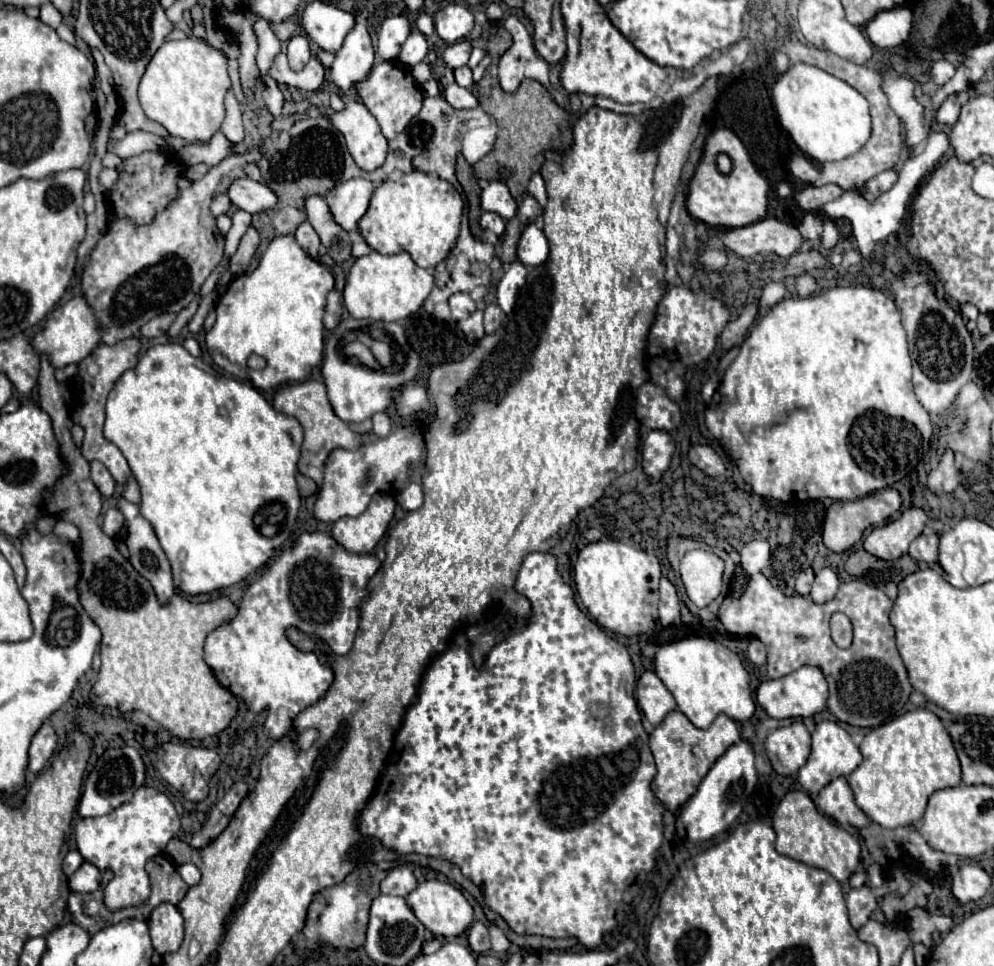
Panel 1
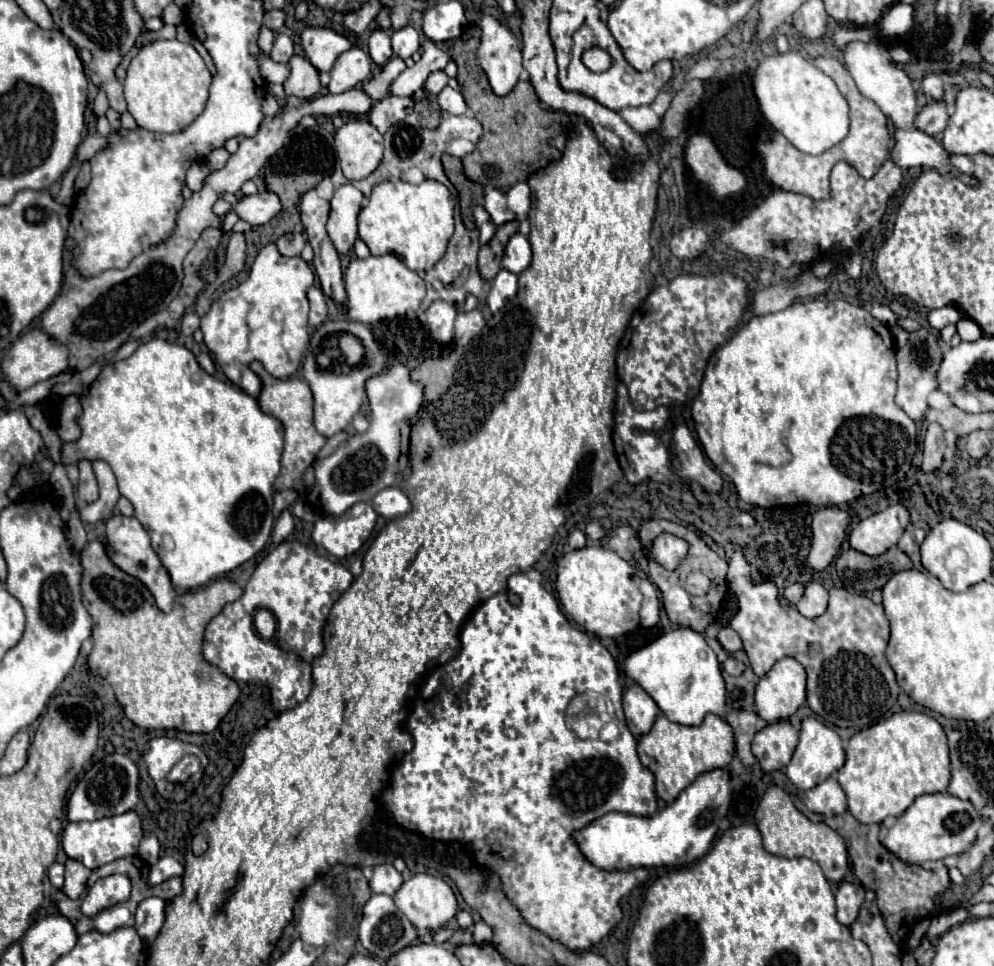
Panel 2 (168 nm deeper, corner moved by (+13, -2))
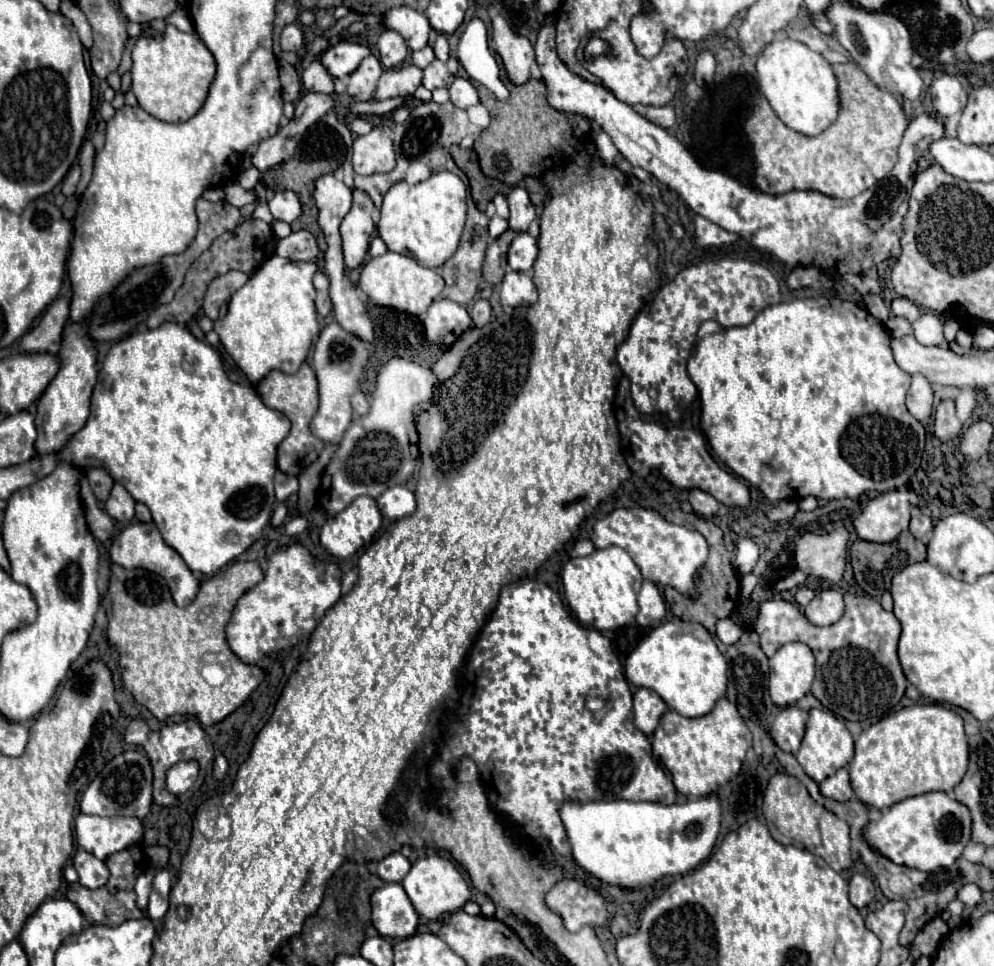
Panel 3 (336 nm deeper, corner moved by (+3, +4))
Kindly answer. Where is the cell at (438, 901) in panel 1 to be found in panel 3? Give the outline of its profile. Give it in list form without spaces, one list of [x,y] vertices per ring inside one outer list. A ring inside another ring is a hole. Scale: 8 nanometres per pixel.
[[[440,855],[418,859],[408,871],[408,875],[402,879],[402,887],[408,893],[414,909],[428,921],[434,921],[444,913],[454,913],[462,909],[464,903],[470,899],[470,887],[458,867],[450,859],[444,859]]]

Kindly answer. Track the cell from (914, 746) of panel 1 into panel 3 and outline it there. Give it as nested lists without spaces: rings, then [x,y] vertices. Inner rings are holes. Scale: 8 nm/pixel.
[[[939,703],[912,705],[880,719],[862,731],[850,763],[856,797],[872,807],[886,809],[906,797],[928,791],[952,791],[968,767],[968,741],[960,715]]]

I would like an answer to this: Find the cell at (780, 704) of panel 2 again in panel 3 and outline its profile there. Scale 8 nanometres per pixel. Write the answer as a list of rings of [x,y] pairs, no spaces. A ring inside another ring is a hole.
[[[794,641],[782,645],[770,657],[770,697],[778,707],[794,705],[802,699],[814,679],[814,655],[808,645]]]

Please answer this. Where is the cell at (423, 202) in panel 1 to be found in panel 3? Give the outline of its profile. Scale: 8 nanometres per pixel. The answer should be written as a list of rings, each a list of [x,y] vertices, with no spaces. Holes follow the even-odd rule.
[[[450,171],[434,173],[430,179],[408,185],[400,181],[384,195],[380,209],[378,235],[384,239],[390,251],[414,257],[420,265],[438,269],[450,259],[460,243],[466,221],[466,185]]]

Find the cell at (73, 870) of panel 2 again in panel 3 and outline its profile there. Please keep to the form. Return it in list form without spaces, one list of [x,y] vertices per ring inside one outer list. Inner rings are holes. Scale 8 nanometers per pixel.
[[[84,849],[76,851],[76,855],[74,855],[74,869],[80,875],[80,883],[84,887],[88,887],[88,889],[102,887],[108,881],[108,877],[110,877],[106,863],[96,859],[92,853],[88,853]]]

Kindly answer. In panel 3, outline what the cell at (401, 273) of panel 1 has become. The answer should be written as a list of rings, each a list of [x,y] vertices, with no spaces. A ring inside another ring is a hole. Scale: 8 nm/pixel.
[[[384,253],[380,257],[370,259],[360,273],[358,287],[368,295],[370,303],[382,305],[382,307],[394,307],[398,311],[406,311],[417,318],[423,317],[430,303],[438,297],[438,293],[444,289],[444,279],[434,269],[418,265],[416,259],[400,253]]]

